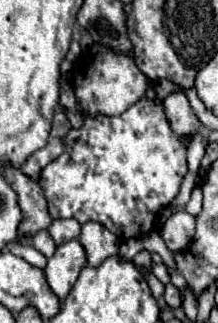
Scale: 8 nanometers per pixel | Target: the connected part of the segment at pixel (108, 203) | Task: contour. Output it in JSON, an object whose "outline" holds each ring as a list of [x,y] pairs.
{"outline":[[[140,98],[120,116],[96,114],[90,118],[84,114],[84,126],[78,130],[68,130],[62,144],[68,150],[42,168],[38,176],[38,184],[46,194],[52,218],[76,218],[80,224],[94,220],[106,226],[120,240],[150,234],[154,230],[156,214],[176,198],[188,172],[186,144],[172,132],[160,100]]]}

